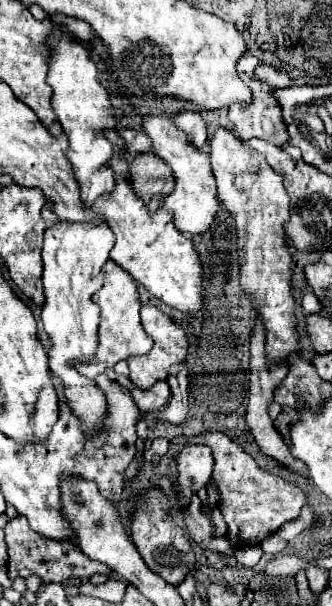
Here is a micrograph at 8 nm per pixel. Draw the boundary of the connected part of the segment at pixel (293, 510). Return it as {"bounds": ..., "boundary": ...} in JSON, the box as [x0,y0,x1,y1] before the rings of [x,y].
{"bounds":[189,431,307,549],"boundary":[[[203,431],[189,439],[193,445],[207,445],[211,447],[215,459],[213,481],[219,491],[219,509],[227,523],[227,539],[231,541],[233,549],[259,545],[265,537],[279,531],[279,527],[287,521],[299,517],[301,507],[307,503],[303,491],[293,483],[283,481],[277,475],[261,471],[251,455],[247,455],[235,441],[231,441],[221,431]]]}

